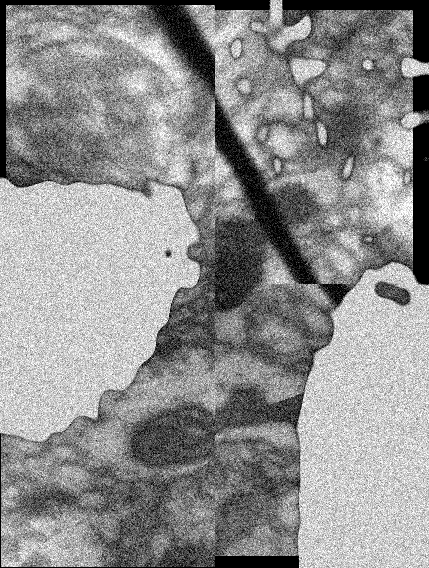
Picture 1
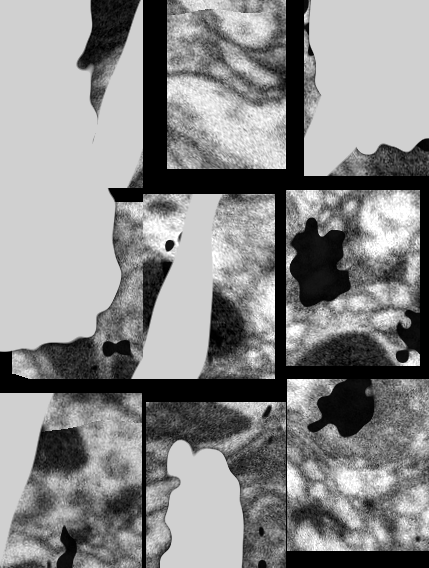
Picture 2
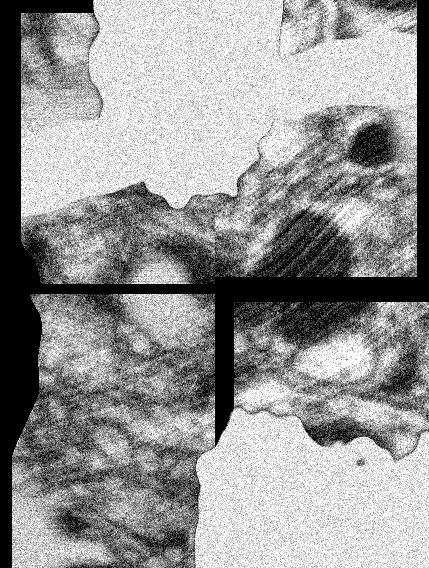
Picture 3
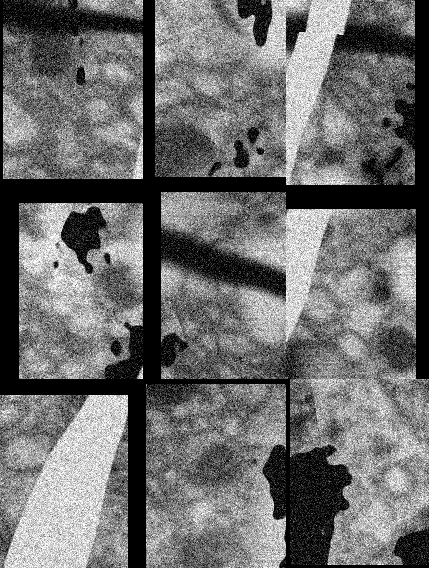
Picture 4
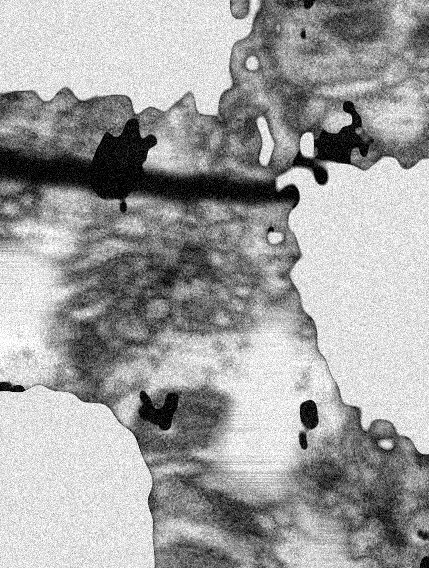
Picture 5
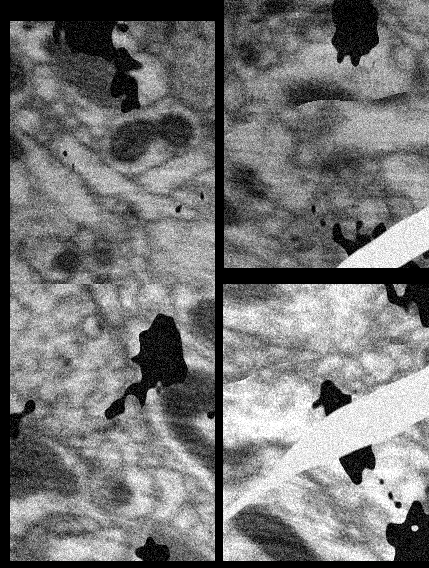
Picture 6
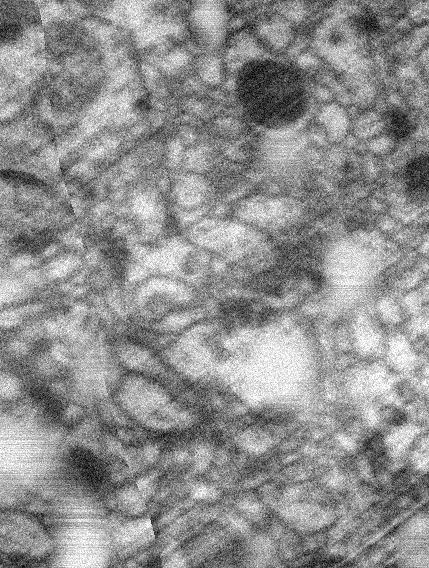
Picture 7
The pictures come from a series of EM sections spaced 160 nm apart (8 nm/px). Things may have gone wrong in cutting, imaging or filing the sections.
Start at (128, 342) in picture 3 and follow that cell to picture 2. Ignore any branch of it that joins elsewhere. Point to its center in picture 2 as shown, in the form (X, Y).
(237, 59)

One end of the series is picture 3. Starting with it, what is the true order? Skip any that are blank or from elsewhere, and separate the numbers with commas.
3, 2, 1, 5, 7, 4, 6

